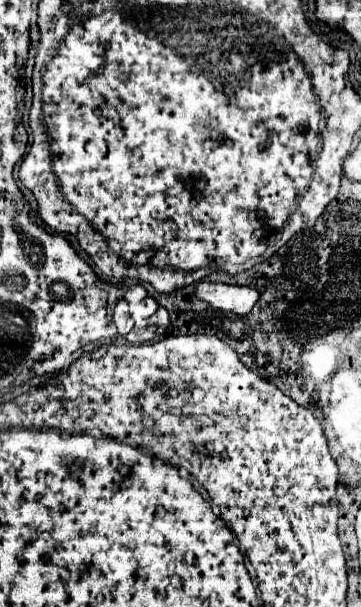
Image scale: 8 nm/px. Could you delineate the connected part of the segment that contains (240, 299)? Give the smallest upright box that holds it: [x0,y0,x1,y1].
[197,281,259,315]

